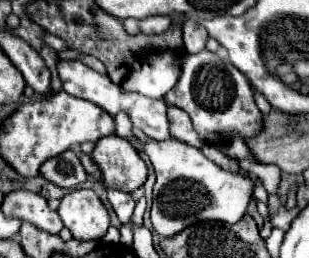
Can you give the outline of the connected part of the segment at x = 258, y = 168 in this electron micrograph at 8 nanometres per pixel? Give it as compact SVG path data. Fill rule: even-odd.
M239 160L239 168L241 172L249 172L253 174L269 194L275 194L279 188L279 180L281 180L281 170L275 168L273 164L255 164L249 160Z

